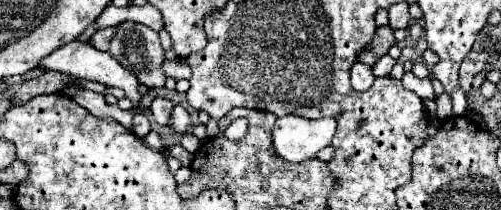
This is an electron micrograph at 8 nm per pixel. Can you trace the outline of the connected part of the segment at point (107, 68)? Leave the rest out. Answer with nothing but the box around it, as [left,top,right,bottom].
[40,41,144,107]

